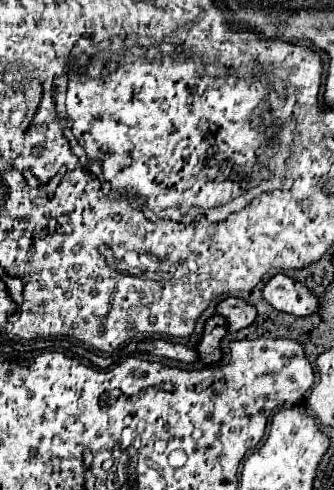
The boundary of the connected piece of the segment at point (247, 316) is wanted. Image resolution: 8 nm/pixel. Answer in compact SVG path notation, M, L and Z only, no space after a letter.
M225 298L217 306L217 314L225 316L225 320L229 322L229 332L237 332L241 328L247 328L257 318L257 310L241 298Z

